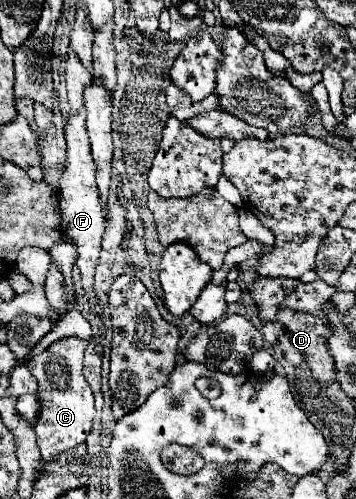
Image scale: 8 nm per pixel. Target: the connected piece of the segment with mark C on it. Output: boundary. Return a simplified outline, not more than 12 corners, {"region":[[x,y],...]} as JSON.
{"region":[[69,336],[29,358],[41,458],[87,440],[102,345]]}

